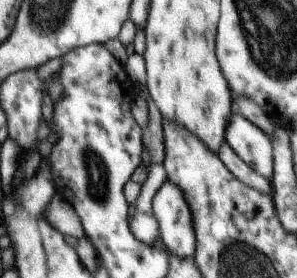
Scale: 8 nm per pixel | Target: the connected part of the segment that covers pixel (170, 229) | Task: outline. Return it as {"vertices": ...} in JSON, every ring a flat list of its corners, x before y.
{"vertices":[[166,179,153,198,152,211,168,251,182,258,193,258,196,252,194,219,183,190]]}

